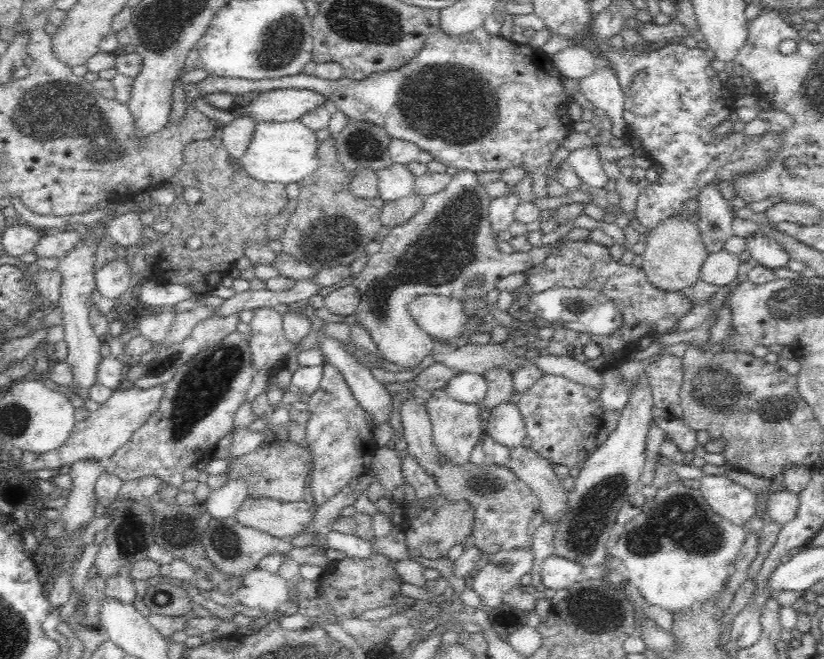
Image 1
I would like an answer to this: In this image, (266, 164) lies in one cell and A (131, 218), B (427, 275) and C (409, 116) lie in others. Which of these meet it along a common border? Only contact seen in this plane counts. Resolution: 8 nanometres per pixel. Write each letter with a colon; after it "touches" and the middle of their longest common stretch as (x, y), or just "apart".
A: apart
B: apart
C: apart

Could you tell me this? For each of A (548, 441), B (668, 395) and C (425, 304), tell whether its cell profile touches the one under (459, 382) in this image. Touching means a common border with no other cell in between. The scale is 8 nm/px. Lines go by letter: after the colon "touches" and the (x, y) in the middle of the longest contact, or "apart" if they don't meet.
A: apart
B: apart
C: apart

